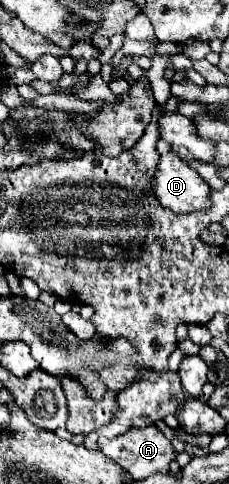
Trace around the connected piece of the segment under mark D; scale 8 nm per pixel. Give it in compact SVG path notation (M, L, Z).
M174 152L160 156L152 190L162 208L176 214L206 210L210 206L210 186Z

